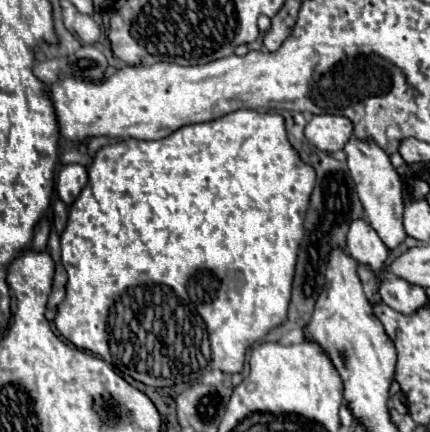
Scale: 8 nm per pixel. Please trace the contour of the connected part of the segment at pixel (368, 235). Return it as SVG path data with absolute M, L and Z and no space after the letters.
M358 218L350 224L346 248L352 258L356 258L360 264L368 264L374 272L378 272L388 258L386 244L364 218Z

